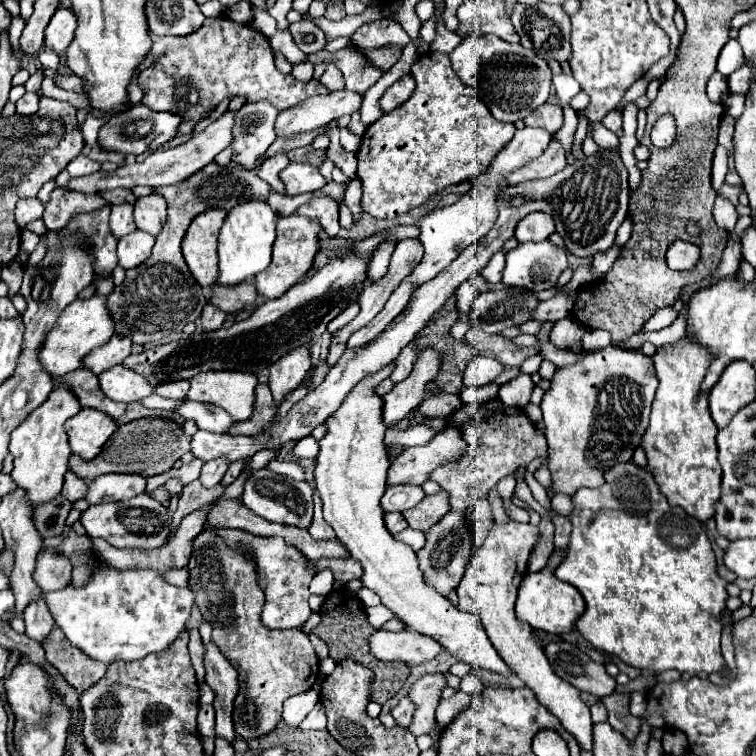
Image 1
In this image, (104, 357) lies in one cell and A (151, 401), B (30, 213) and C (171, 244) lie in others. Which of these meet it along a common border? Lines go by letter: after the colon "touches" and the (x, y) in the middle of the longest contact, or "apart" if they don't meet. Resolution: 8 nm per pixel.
A: apart
B: apart
C: touches (125, 336)

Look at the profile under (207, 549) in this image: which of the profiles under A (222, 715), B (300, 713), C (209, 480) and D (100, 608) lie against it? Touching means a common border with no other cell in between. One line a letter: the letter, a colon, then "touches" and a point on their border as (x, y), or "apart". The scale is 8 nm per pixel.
A: touches (238, 684)
B: touches (289, 697)
C: apart
D: touches (193, 593)

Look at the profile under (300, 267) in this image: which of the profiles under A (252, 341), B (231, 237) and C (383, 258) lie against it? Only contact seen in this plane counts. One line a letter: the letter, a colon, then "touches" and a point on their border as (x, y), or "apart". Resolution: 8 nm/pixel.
A: touches (286, 291)
B: touches (272, 249)
C: apart

